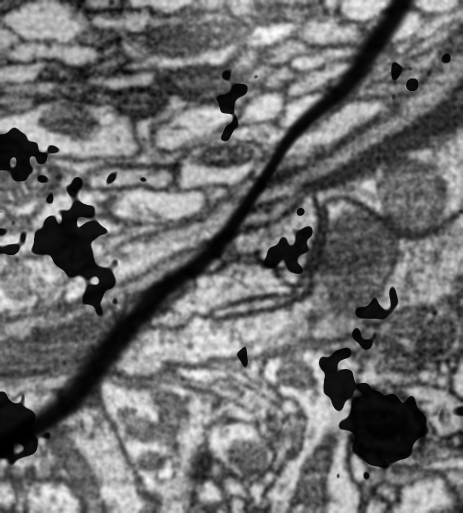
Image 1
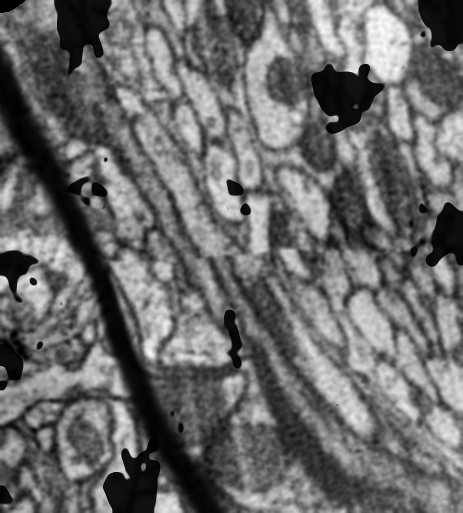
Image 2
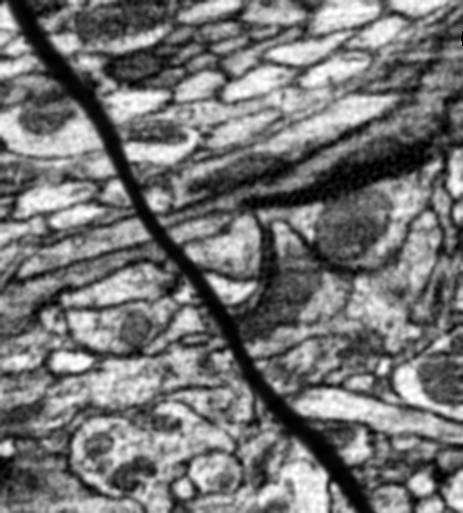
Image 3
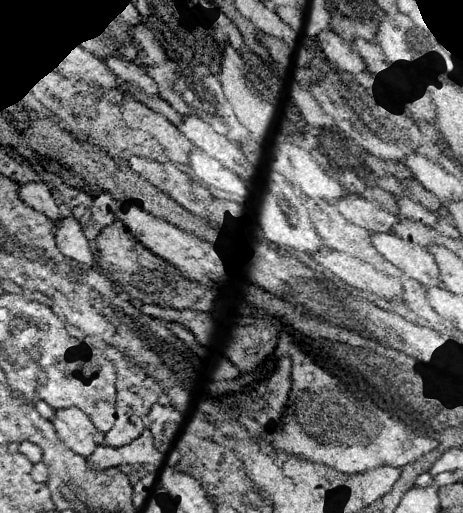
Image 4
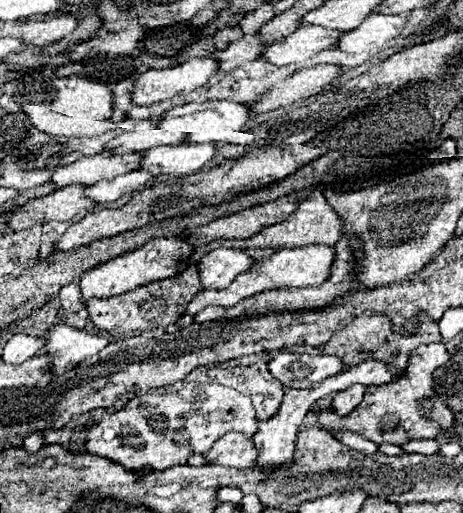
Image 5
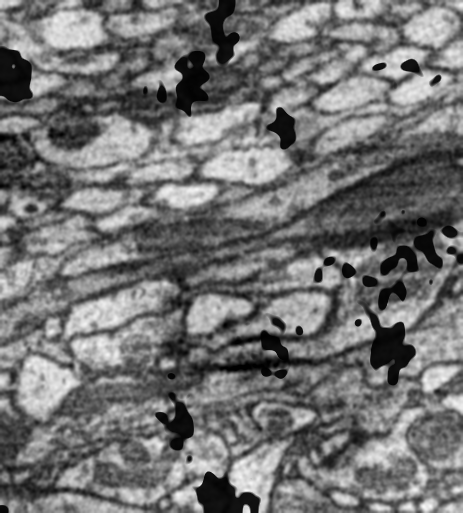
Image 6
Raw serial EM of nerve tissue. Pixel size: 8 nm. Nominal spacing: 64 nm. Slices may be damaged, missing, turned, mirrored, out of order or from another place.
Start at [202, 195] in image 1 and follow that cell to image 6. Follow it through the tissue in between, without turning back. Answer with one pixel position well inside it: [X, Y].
[193, 195]

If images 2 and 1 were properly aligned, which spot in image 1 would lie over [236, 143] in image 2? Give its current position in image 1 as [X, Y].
[135, 182]

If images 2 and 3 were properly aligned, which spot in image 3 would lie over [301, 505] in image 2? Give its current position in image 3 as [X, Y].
[415, 175]

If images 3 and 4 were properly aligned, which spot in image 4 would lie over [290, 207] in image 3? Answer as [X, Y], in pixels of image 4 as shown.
[312, 350]

